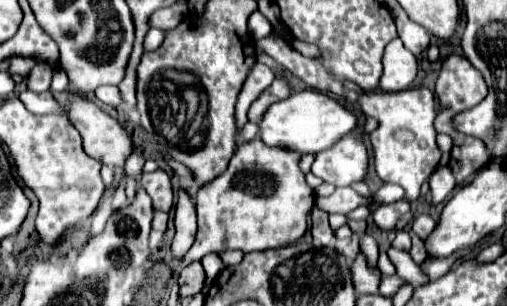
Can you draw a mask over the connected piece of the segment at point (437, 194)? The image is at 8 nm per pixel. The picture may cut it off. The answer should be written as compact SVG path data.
M441 163L429 181L431 202L441 203L445 197L457 189L457 181L449 163Z

